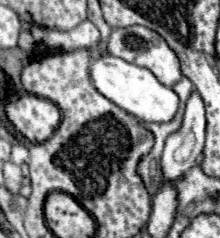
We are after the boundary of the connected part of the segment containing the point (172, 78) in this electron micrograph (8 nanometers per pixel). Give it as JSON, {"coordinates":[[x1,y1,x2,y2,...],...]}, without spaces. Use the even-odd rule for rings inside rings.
{"coordinates":[[144,26,116,28,108,40,108,52,136,66,148,68,164,86,174,86,180,78,180,62,166,40]]}

